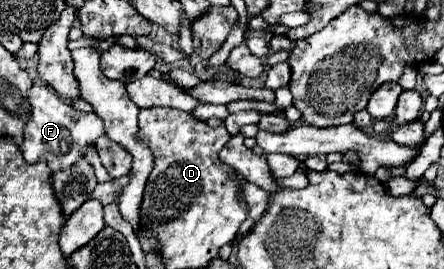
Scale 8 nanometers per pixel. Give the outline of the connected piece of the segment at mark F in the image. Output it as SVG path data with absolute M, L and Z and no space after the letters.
M34 85L30 89L30 121L24 131L22 155L28 163L38 163L46 159L46 165L52 173L72 167L76 159L82 159L88 151L88 145L94 145L100 135L104 135L104 123L96 113L82 113L72 109L66 101L62 101L56 91L46 85Z

